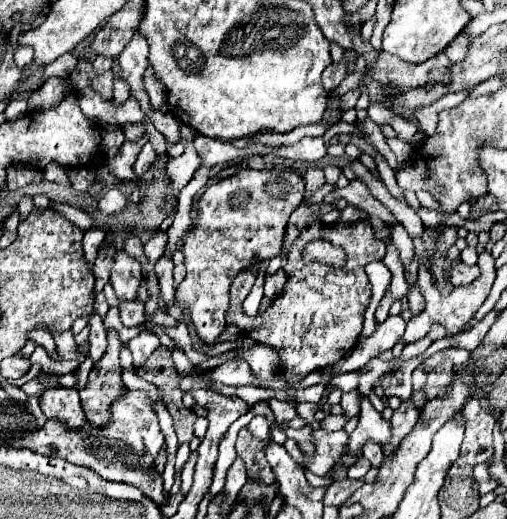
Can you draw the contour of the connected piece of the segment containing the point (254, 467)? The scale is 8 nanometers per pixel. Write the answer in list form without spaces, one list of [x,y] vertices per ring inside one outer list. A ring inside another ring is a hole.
[[[243,427],[237,437],[235,449],[237,449],[237,455],[245,463],[245,471],[247,471],[249,481],[259,481],[259,483],[275,483],[277,481],[271,473],[267,459],[265,459],[267,443],[271,443],[271,439],[265,439],[265,441],[257,439],[251,435],[251,431],[247,427]]]

